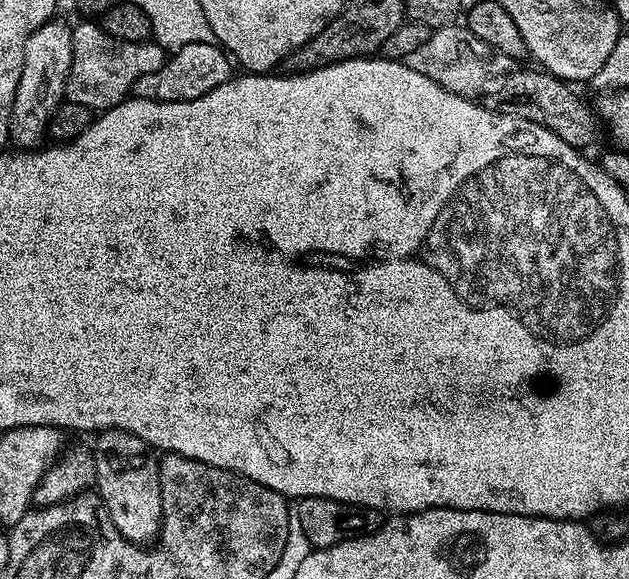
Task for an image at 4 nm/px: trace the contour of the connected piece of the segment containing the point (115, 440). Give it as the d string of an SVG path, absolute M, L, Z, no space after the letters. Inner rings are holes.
M121 429L103 430L95 438L95 492L104 500L106 511L118 527L120 536L144 547L160 536L162 523L162 491L160 490L160 462L151 445L138 435Z

